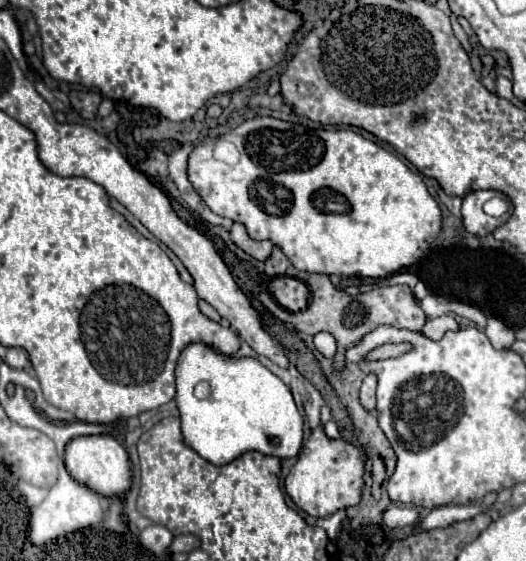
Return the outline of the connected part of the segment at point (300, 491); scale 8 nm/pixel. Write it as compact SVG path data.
M322 426L310 432L298 462L292 466L290 474L286 476L286 492L294 500L298 508L314 518L326 518L342 508L356 506L360 502L360 494L364 488L364 452L358 444L350 444L342 438L330 440L326 438Z

